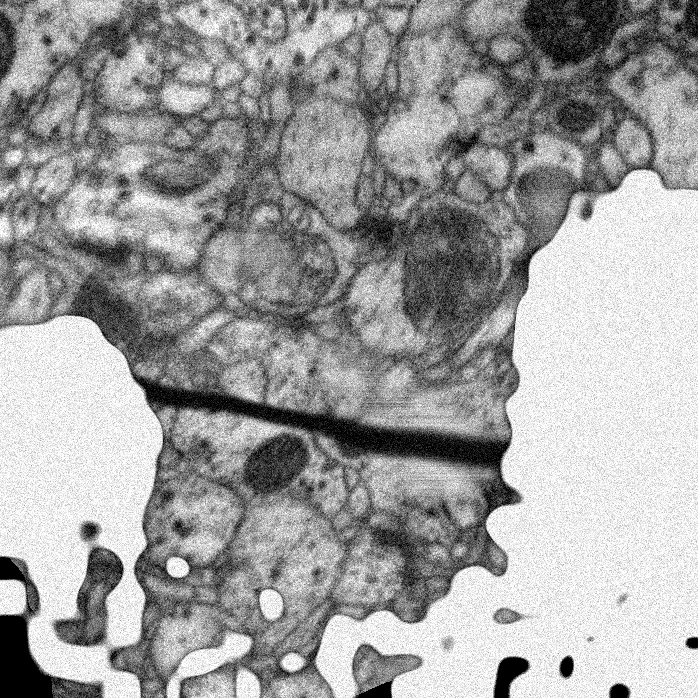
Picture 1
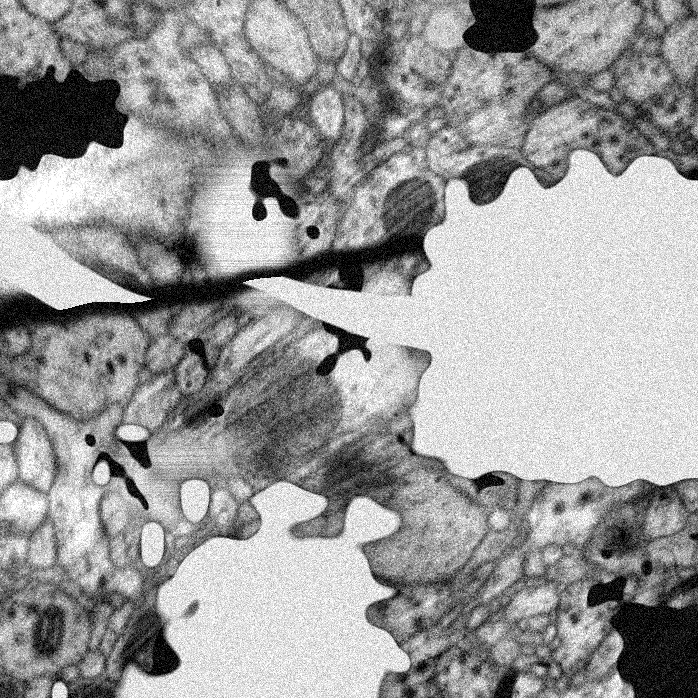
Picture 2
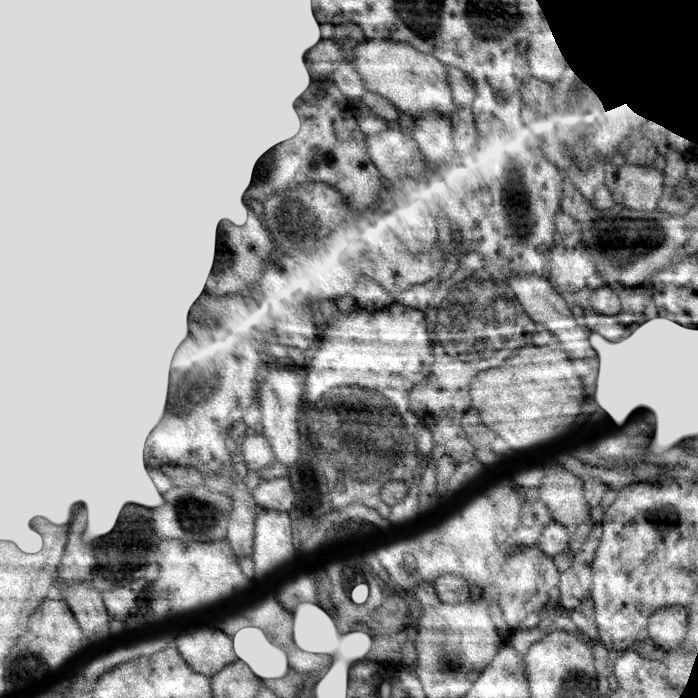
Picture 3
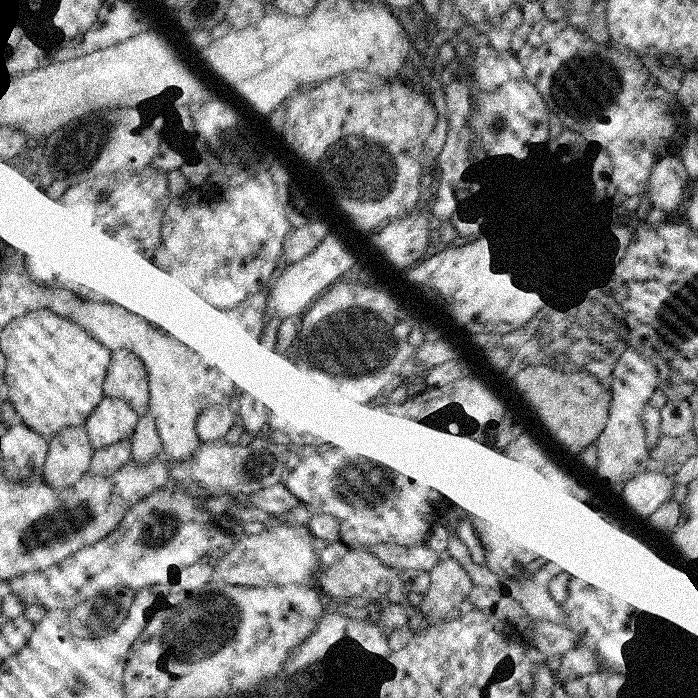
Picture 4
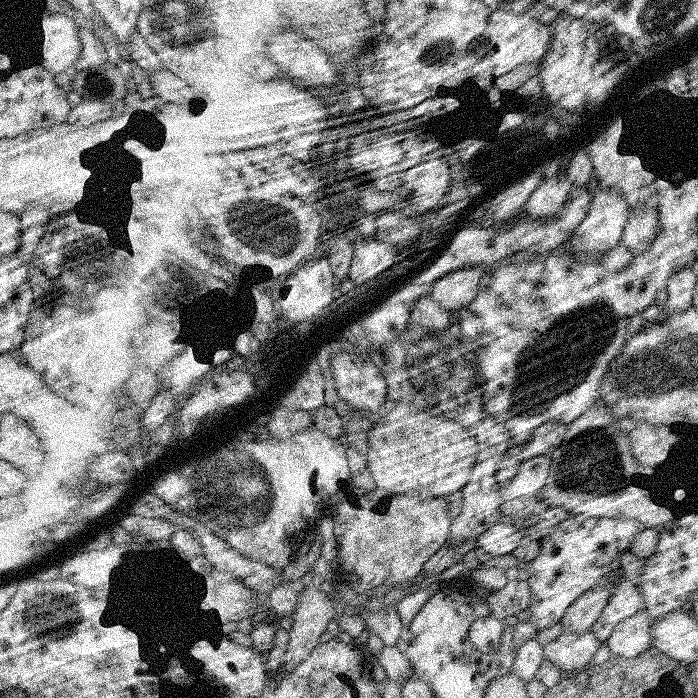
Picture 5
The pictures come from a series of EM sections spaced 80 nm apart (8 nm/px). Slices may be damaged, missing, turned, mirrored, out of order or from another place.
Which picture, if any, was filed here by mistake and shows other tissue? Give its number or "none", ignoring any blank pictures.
none

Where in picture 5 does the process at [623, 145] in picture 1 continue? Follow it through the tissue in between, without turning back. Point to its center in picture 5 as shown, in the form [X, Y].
[114, 467]

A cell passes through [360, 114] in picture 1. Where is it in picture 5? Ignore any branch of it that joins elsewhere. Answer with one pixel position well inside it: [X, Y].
[415, 454]

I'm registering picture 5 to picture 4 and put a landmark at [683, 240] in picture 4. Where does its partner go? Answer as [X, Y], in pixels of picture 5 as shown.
[558, 271]

